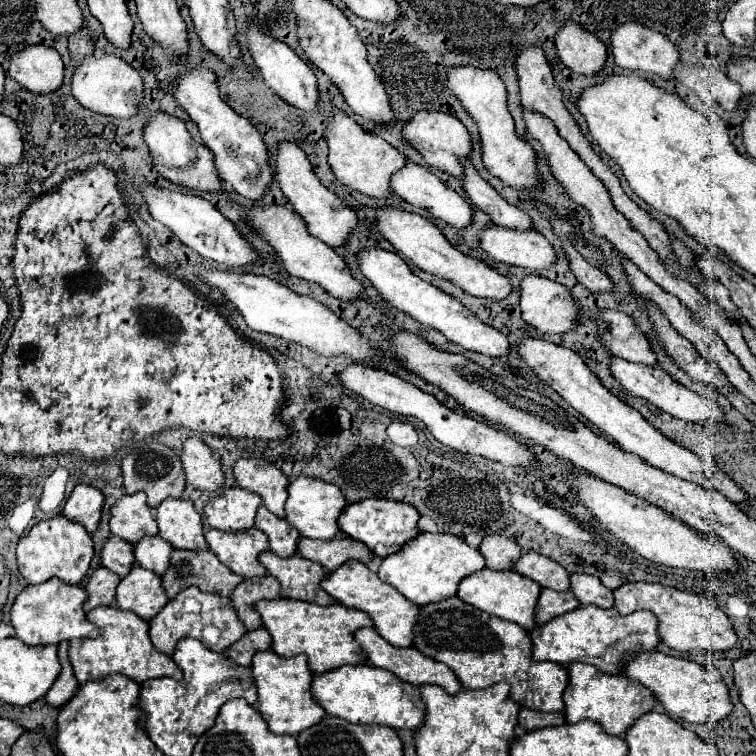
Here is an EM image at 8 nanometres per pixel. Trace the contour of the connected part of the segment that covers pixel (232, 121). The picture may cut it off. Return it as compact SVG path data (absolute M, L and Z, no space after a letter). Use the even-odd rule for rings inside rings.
M194 68L186 70L184 76L178 78L174 86L174 96L178 104L190 114L190 118L196 122L204 146L208 146L214 152L216 158L216 168L226 184L230 184L238 194L242 194L248 200L262 200L262 196L268 192L272 184L274 170L266 162L268 160L268 150L266 144L262 142L260 132L256 126L246 120L244 116L238 116L222 98L218 92L216 76L208 68ZM252 170L260 170L256 178L252 178Z

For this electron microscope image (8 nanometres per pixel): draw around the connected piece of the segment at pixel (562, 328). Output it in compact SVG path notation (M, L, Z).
M526 276L520 284L520 308L522 308L522 318L536 330L544 334L552 332L570 332L572 328L578 326L578 302L572 298L570 290L558 282L552 282L542 276Z

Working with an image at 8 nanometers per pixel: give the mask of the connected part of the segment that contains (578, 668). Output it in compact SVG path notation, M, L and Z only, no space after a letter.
M570 664L568 666L570 682L564 692L564 704L566 704L566 720L568 722L580 722L580 720L594 720L602 724L602 728L608 734L624 736L628 728L646 712L652 712L658 704L652 690L642 686L640 682L624 676L624 674L604 674L596 666L590 664Z

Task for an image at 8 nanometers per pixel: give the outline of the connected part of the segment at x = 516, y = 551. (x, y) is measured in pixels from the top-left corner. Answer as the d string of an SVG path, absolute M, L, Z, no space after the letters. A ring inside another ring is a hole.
M486 536L480 544L480 552L490 570L512 570L522 556L522 548L506 536Z

